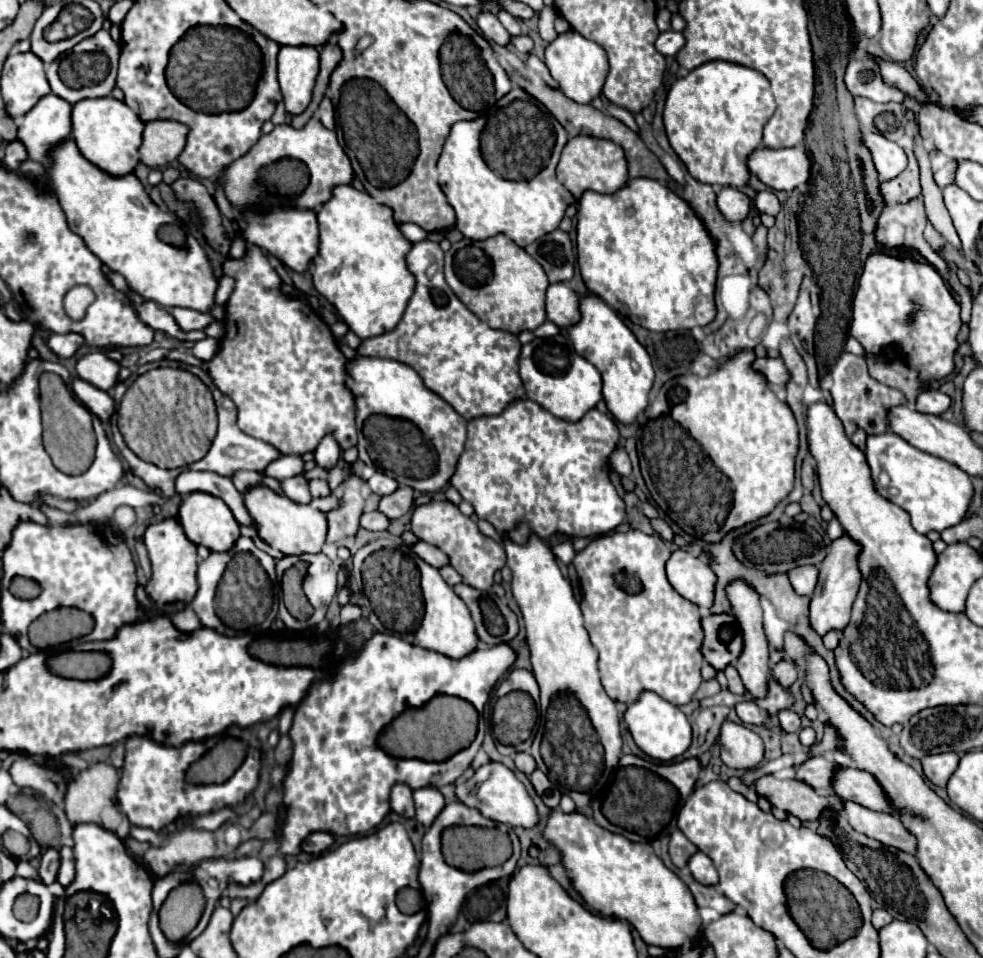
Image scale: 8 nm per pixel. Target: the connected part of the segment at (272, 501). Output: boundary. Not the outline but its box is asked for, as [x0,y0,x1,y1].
[243,484,327,554]

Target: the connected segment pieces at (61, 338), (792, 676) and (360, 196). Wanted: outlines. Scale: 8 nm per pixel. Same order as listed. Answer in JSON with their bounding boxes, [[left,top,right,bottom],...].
[[47,334,83,358],[771,660,797,688],[313,184,415,340]]

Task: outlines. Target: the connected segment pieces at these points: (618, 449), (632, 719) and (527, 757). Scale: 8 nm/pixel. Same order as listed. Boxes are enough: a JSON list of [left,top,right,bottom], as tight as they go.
[[609,446,631,476],[623,692,691,762],[515,752,535,774]]

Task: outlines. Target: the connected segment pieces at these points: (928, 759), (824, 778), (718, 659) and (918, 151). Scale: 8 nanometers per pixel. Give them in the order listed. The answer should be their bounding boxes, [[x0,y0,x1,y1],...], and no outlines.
[[921,752,959,786],[795,756,837,796],[701,614,743,670],[913,132,961,250]]

